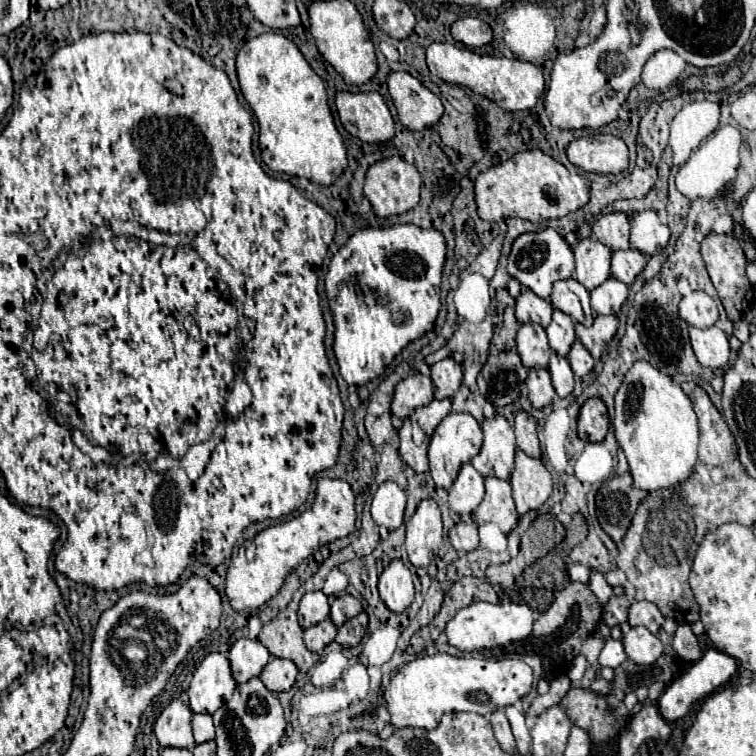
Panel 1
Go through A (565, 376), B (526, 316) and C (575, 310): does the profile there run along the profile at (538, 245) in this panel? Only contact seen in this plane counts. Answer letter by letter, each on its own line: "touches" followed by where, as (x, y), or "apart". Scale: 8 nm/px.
A: apart
B: touches (533, 291)
C: touches (557, 280)

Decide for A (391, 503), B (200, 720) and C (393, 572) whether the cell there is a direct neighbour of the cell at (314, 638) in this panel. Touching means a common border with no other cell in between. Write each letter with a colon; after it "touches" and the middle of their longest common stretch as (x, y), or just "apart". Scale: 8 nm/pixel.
A: apart
B: apart
C: apart

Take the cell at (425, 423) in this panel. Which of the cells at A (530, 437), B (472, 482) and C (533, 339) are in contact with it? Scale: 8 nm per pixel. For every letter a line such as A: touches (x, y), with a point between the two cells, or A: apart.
A: apart
B: apart
C: apart

